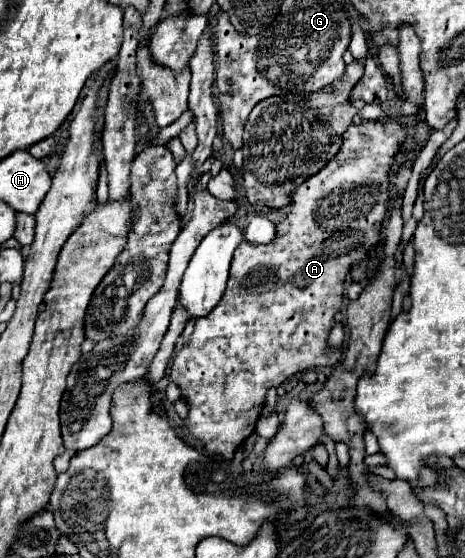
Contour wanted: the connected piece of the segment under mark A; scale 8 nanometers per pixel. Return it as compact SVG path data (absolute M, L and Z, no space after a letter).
M395 121L351 123L343 133L343 145L337 157L295 191L293 209L279 223L277 237L267 245L241 241L235 249L225 297L221 297L209 317L195 321L191 341L177 351L167 373L167 379L181 389L181 399L189 405L185 427L205 443L207 451L231 461L235 449L255 431L269 387L279 387L299 371L335 365L341 359L341 349L327 349L325 341L335 323L333 315L341 309L345 275L355 261L367 255L367 249L381 241L381 221L385 219L391 197L387 173L405 137L403 127Z

